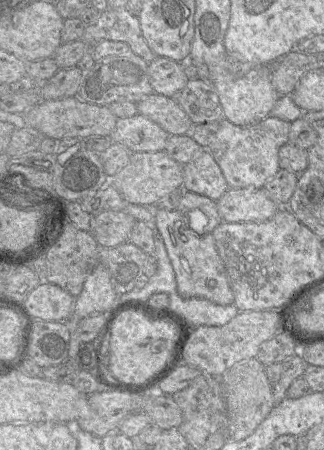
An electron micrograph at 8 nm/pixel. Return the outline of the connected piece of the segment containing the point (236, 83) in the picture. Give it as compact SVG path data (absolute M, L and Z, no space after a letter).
M269 66L257 67L232 82L214 82L212 85L218 93L224 118L238 126L253 125L265 119L281 97L272 83Z

